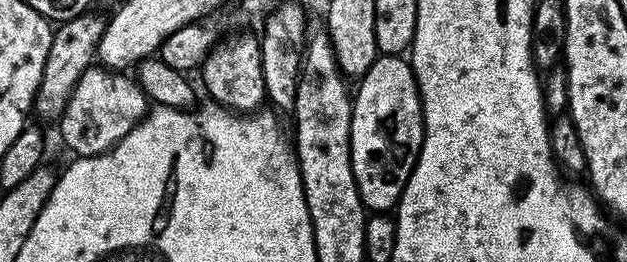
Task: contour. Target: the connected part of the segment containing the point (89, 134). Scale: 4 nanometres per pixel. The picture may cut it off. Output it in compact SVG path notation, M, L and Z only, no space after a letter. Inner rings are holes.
M104 66L91 67L79 78L79 82L65 107L65 113L61 115L59 121L61 140L71 151L77 152L73 154L78 157L102 156L120 142L124 136L131 134L134 126L140 120L144 120L145 113L149 111L150 107L150 101L144 90L132 75L121 70L110 70Z

